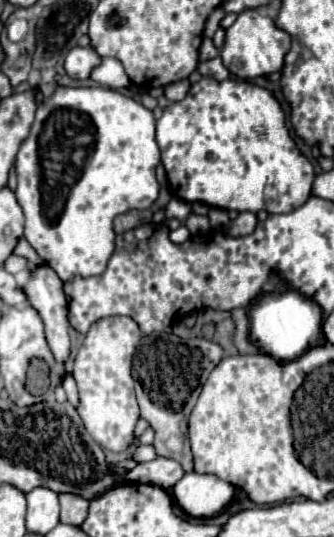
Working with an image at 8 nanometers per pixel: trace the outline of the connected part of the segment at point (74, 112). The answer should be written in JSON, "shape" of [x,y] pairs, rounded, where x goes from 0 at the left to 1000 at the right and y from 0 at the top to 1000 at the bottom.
{"shape":[[[180,162],[168,173],[132,188],[114,207],[108,222],[96,229],[96,244],[84,259],[66,266],[48,296],[48,326],[54,326],[54,352],[48,352],[48,371],[72,393],[78,404],[78,423],[72,423],[72,441],[90,449],[90,456],[108,464],[108,471],[150,493],[186,523],[216,523],[228,512],[240,516],[281,516],[311,508],[323,482],[341,471],[341,408],[347,400],[383,397],[395,389],[443,389],[467,371],[473,371],[473,337],[467,337],[467,311],[479,304],[479,281],[461,259],[461,214],[449,203],[419,196],[413,188],[317,162]]]}

